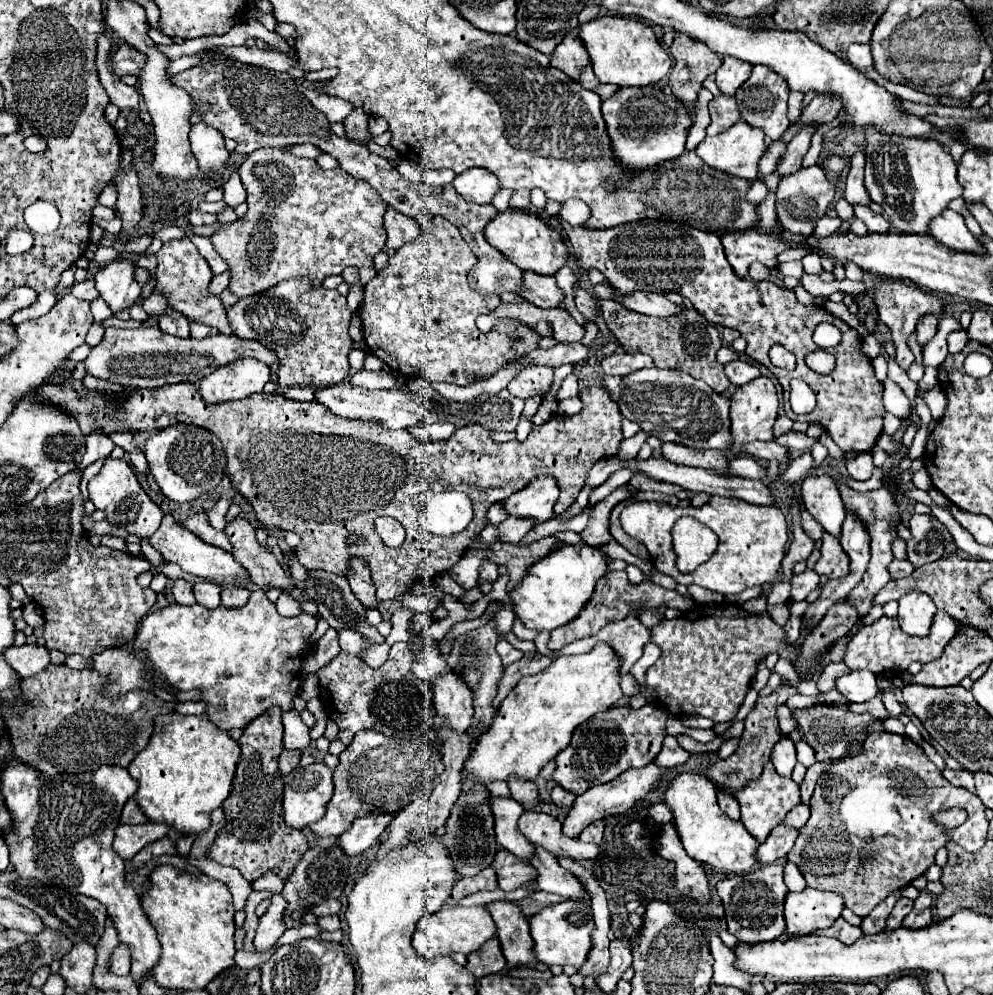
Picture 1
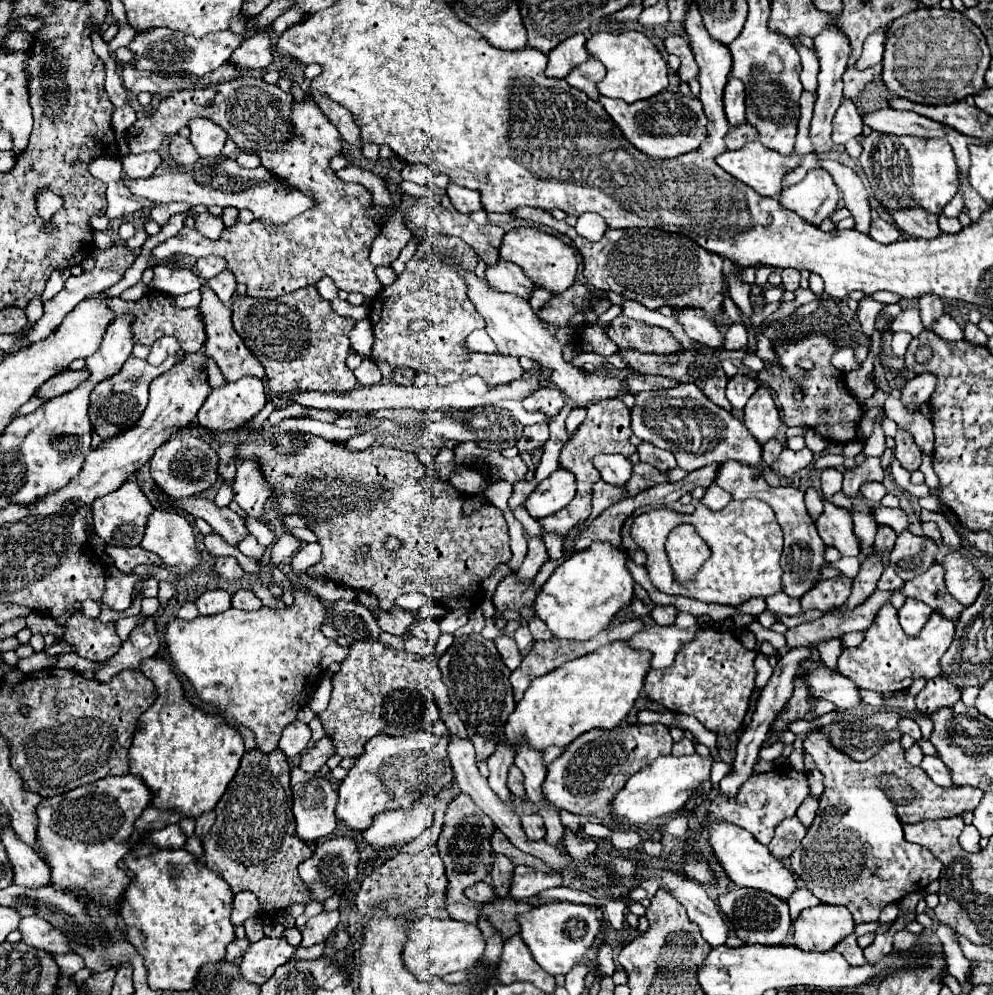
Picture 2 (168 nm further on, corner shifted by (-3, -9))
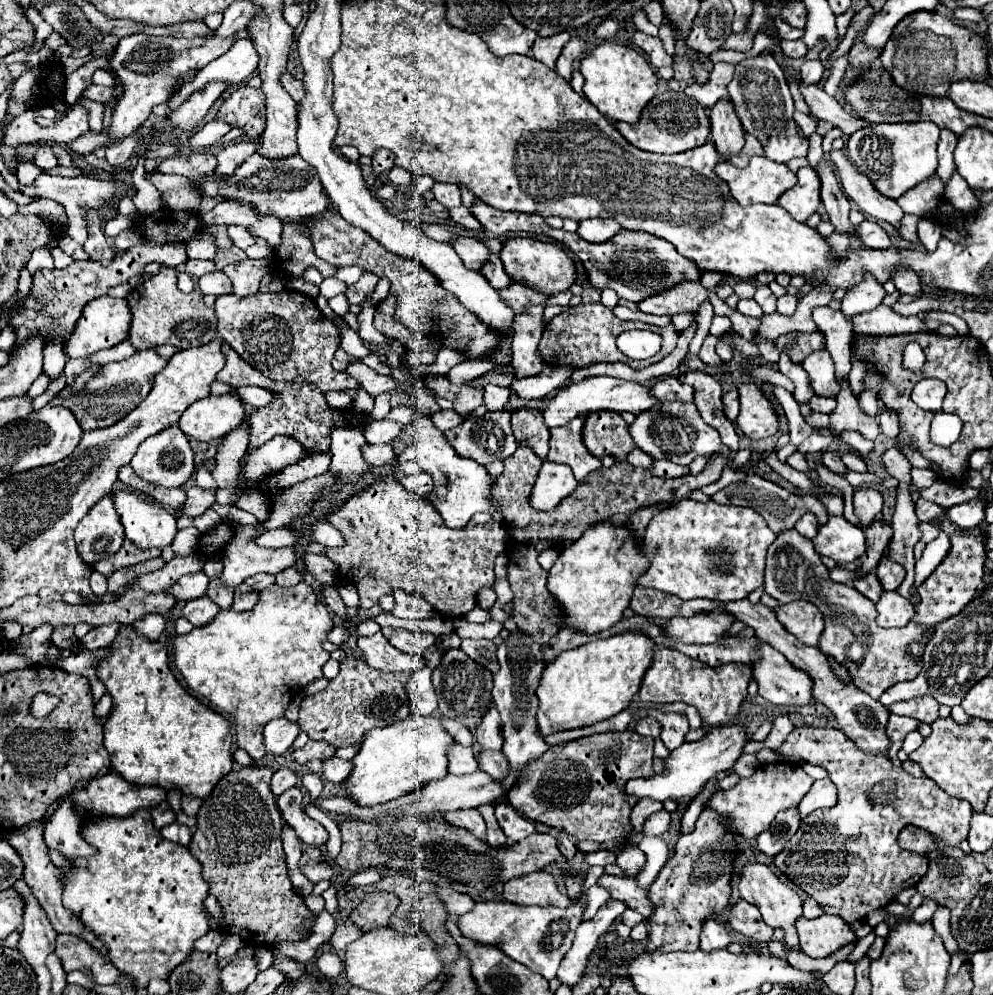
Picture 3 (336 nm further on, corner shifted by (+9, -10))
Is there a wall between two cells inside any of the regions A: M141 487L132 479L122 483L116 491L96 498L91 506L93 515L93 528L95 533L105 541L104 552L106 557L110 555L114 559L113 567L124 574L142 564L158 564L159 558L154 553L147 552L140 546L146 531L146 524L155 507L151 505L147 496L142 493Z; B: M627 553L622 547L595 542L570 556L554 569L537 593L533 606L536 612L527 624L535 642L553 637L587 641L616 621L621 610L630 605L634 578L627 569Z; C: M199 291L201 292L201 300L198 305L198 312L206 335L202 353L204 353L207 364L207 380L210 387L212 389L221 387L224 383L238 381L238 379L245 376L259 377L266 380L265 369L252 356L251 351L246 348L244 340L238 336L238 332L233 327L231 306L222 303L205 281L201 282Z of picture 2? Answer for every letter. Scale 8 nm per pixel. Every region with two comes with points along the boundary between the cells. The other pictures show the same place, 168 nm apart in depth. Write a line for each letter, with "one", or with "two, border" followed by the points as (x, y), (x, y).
A: two, border (106, 544), (123, 545), (139, 545)
B: two, border (535, 616), (545, 624), (545, 627), (553, 636)
C: two, border (204, 354), (206, 353), (213, 359), (221, 374), (228, 381)

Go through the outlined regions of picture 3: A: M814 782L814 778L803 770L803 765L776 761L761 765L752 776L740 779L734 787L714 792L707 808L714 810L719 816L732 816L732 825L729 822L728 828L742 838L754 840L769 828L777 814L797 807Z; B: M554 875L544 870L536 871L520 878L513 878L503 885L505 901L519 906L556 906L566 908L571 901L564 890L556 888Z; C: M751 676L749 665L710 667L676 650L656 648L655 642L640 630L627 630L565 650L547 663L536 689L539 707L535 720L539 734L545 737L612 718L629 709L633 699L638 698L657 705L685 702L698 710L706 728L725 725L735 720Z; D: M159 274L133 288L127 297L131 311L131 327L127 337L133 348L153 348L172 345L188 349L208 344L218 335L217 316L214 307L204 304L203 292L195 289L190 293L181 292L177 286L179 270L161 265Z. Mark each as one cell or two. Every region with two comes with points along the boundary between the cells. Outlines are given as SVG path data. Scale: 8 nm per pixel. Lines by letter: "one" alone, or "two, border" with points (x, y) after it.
A: one
B: one
C: two, border (656, 648), (650, 665), (642, 675), (636, 693), (637, 697)
D: one

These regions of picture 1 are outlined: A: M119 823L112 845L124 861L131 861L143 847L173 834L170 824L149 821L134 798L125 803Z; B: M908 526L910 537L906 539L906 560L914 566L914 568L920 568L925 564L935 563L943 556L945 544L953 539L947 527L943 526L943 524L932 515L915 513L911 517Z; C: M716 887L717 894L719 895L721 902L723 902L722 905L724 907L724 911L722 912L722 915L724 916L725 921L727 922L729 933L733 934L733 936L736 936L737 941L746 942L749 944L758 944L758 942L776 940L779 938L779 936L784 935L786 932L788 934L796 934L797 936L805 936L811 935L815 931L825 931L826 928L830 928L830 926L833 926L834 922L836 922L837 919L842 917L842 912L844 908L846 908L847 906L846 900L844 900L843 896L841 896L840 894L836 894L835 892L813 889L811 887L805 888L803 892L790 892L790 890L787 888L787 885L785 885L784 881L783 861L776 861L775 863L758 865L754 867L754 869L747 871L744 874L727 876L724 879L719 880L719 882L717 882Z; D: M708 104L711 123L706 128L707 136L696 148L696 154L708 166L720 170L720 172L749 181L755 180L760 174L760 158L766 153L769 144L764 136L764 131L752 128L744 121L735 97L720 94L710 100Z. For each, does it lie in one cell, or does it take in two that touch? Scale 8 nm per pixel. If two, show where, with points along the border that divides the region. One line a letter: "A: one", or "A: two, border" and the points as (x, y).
A: two, border (149, 821), (134, 824), (120, 825)
B: one
C: two, border (789, 890), (786, 893), (783, 904), (786, 931)
D: two, border (743, 121), (740, 120), (734, 123), (725, 131), (716, 135), (707, 135)

